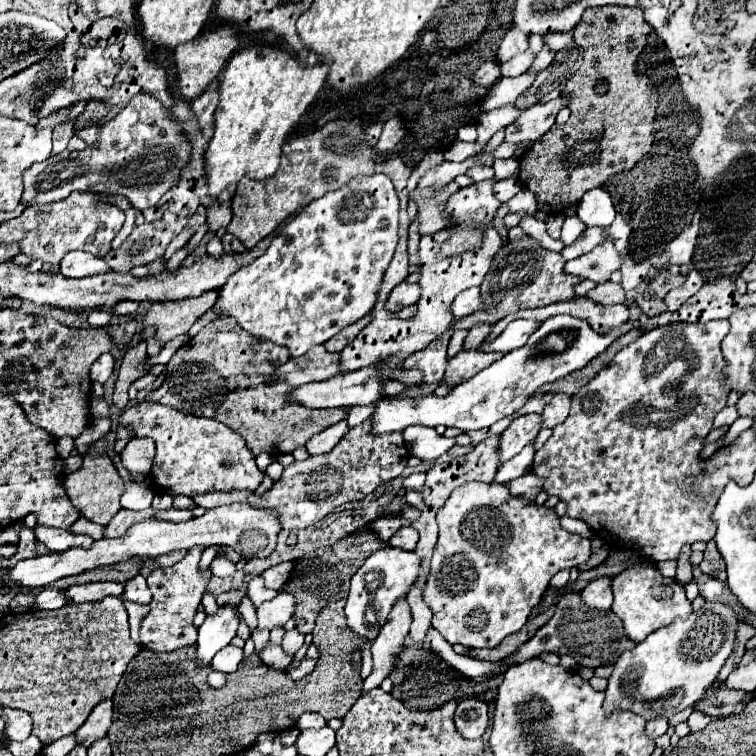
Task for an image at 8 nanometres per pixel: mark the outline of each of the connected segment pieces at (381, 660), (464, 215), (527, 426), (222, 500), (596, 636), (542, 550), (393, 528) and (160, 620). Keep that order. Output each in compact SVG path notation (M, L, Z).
M400 597L394 603L394 607L392 607L392 611L388 615L388 623L380 631L376 643L372 643L374 671L364 681L362 695L366 695L368 691L376 689L392 673L392 669L394 669L394 657L400 653L400 649L404 645L404 639L408 637L410 623L412 623L410 605L408 605L406 597Z
M512 157L508 159L508 163L502 163L502 177L494 175L492 179L488 181L480 181L480 183L473 183L470 187L464 187L458 191L458 195L452 195L452 199L448 201L448 215L452 215L452 223L454 227L458 227L458 231L442 245L442 255L456 255L460 251L466 251L468 247L474 247L476 243L480 243L480 231L476 229L476 225L484 225L484 223L490 223L494 213L498 211L498 207L502 205L496 197L494 197L494 189L492 185L500 179L506 179L506 177L512 177L514 173L518 173L520 167L518 167L518 159Z
M522 415L502 433L500 459L502 463L518 455L528 443L532 443L542 429L542 415Z
M366 419L366 423L350 429L338 445L324 455L310 455L304 461L294 461L290 467L284 469L282 477L268 489L262 497L254 495L252 491L226 491L226 493L202 493L192 495L194 503L202 509L214 509L220 505L228 505L234 501L252 503L252 507L272 507L280 511L282 519L292 527L308 527L316 521L316 511L326 509L326 515L332 513L332 509L358 501L372 493L378 485L400 477L408 461L408 449L404 445L402 431L396 433L372 433L372 421Z
M570 591L570 593L564 593L562 599L556 603L556 611L554 611L552 619L544 627L540 627L528 643L518 647L514 651L514 655L506 657L504 665L510 667L516 663L524 663L528 659L540 657L542 653L556 653L556 655L568 655L568 657L576 659L576 663L580 663L582 667L596 669L602 665L614 665L618 661L618 657L632 647L634 647L634 643L626 637L622 621L618 619L618 615L614 611L592 609L582 603L580 593Z
M466 483L464 487L456 487L452 491L452 495L448 497L448 501L440 507L438 515L438 527L440 527L440 537L438 537L438 543L436 543L436 549L434 549L434 557L432 557L432 567L430 567L430 575L428 575L428 581L426 581L426 587L424 587L424 603L432 609L434 617L432 617L432 627L440 631L440 635L450 643L460 643L464 647L486 647L486 649L492 649L496 647L506 635L512 635L516 631L520 631L524 627L524 623L528 621L528 615L530 611L540 603L544 591L548 589L548 583L550 579L562 571L562 569L572 569L580 563L586 563L592 555L592 549L590 549L590 539L584 539L580 535L574 535L574 533L568 533L560 527L560 519L558 515L554 513L554 509L548 509L548 507L538 507L534 501L526 501L526 499L520 499L520 497L514 497L506 485L500 485L500 483Z
M386 515L386 517L378 517L372 523L368 523L368 529L372 533L378 535L378 539L382 541L390 541L390 537L404 525L404 521L398 515Z
M192 547L186 557L168 567L168 569L152 569L148 579L148 587L152 591L152 601L150 601L150 613L144 617L142 627L140 627L140 639L142 647L162 653L162 651L176 651L180 647L196 643L196 627L192 625L192 619L196 615L196 609L202 601L202 595L208 587L208 581L212 577L212 571L200 571L200 557L206 547Z

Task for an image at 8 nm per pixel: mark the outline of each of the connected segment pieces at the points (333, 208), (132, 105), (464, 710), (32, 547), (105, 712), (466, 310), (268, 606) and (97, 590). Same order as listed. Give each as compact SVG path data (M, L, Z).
M374 173L370 177L350 179L340 189L328 191L324 197L312 201L288 221L286 229L274 237L262 257L230 275L218 291L214 307L220 309L222 317L238 319L240 327L250 335L288 347L292 357L304 355L310 347L326 343L374 307L380 283L398 245L398 211L400 199L390 177Z
M152 93L136 95L112 121L100 127L94 145L88 145L84 151L66 149L50 155L42 163L34 163L24 173L22 203L26 207L44 205L66 199L72 191L90 191L102 195L118 193L126 197L132 207L148 209L178 183L182 169L190 161L192 145L180 127L182 125L172 121L170 111Z
M466 699L458 703L456 715L456 729L462 731L464 737L476 739L482 737L488 729L488 705L480 699Z
M16 523L16 527L20 529L20 543L18 543L18 553L14 555L18 561L22 559L32 559L36 557L36 535L32 529L24 527L22 523Z
M108 699L98 703L90 713L90 717L86 719L86 723L76 731L78 743L90 747L96 739L106 735L106 731L110 729L110 723L112 723L112 701Z
M472 287L472 289L468 289L468 291L462 291L462 293L454 299L450 311L452 311L452 315L454 315L456 319L462 319L462 317L478 311L480 307L482 307L480 287Z
M278 591L272 601L262 603L258 611L258 629L272 629L276 625L284 625L296 609L296 599L288 591Z
M84 583L74 585L66 589L70 603L88 603L88 601L100 601L108 595L120 597L124 593L124 583Z

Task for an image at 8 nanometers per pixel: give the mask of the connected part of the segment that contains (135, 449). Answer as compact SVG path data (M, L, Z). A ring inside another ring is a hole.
M132 439L126 449L120 453L124 467L130 473L148 475L154 459L154 441L152 439Z

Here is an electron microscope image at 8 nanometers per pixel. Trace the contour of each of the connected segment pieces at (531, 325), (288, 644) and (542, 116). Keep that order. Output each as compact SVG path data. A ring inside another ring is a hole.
M518 319L512 321L506 331L492 343L482 343L478 349L484 351L500 351L500 353L510 353L514 349L520 349L526 345L528 337L540 327L540 321L526 321L526 319Z
M298 629L288 631L288 633L284 635L284 639L282 639L282 647L284 647L284 651L290 653L290 655L294 655L302 645L304 645L304 633L300 633Z
M564 95L564 97L556 97L548 103L538 103L534 107L526 109L516 123L506 127L506 139L512 143L540 139L554 125L558 111L562 107L568 107L568 103L570 103L570 97Z

